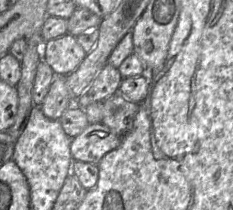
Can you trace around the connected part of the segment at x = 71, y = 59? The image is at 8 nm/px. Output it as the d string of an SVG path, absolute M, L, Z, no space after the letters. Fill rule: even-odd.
M71 34L45 41L41 47L42 60L54 71L56 76L66 76L81 64L87 53Z

